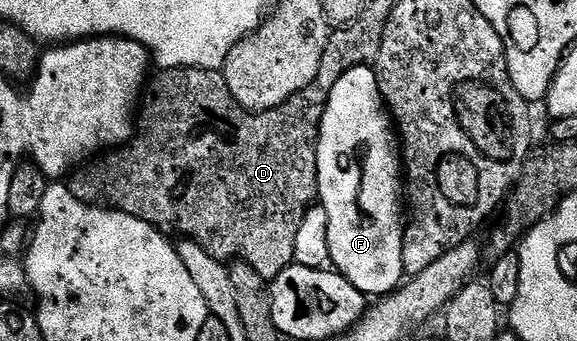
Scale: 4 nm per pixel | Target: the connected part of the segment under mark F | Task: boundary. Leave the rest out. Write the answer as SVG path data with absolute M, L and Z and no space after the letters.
M371 65L350 68L334 84L326 112L320 121L320 139L316 142L318 164L319 205L326 208L330 220L331 265L354 288L364 295L387 296L405 281L402 264L405 219L400 219L402 210L402 154L398 149L398 134L393 119L380 94L375 69Z

